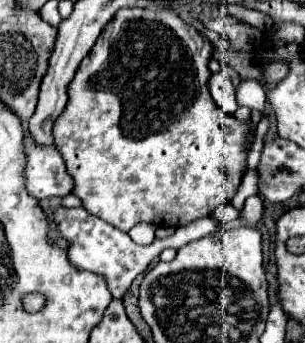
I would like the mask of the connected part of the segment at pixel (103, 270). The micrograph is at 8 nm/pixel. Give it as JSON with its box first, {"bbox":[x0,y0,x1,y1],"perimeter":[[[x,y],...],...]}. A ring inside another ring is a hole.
{"bbox":[52,209,230,299],"perimeter":[[[58,209],[54,215],[52,215],[54,223],[58,225],[58,231],[62,233],[64,239],[68,239],[72,245],[68,249],[68,255],[70,255],[70,261],[74,267],[78,269],[88,269],[88,271],[94,271],[102,277],[106,277],[108,281],[108,287],[112,289],[112,295],[114,299],[122,299],[124,293],[128,291],[130,283],[134,281],[136,275],[140,275],[154,257],[160,255],[160,251],[164,247],[174,247],[174,249],[180,249],[182,245],[194,241],[194,239],[200,239],[200,237],[206,237],[206,235],[212,235],[224,227],[230,227],[230,225],[220,225],[214,215],[208,215],[196,223],[188,223],[188,225],[182,225],[176,229],[176,233],[172,237],[166,237],[166,239],[156,239],[154,243],[142,247],[142,245],[136,245],[128,233],[116,229],[114,225],[94,217],[92,213],[88,213],[86,209]]]}

